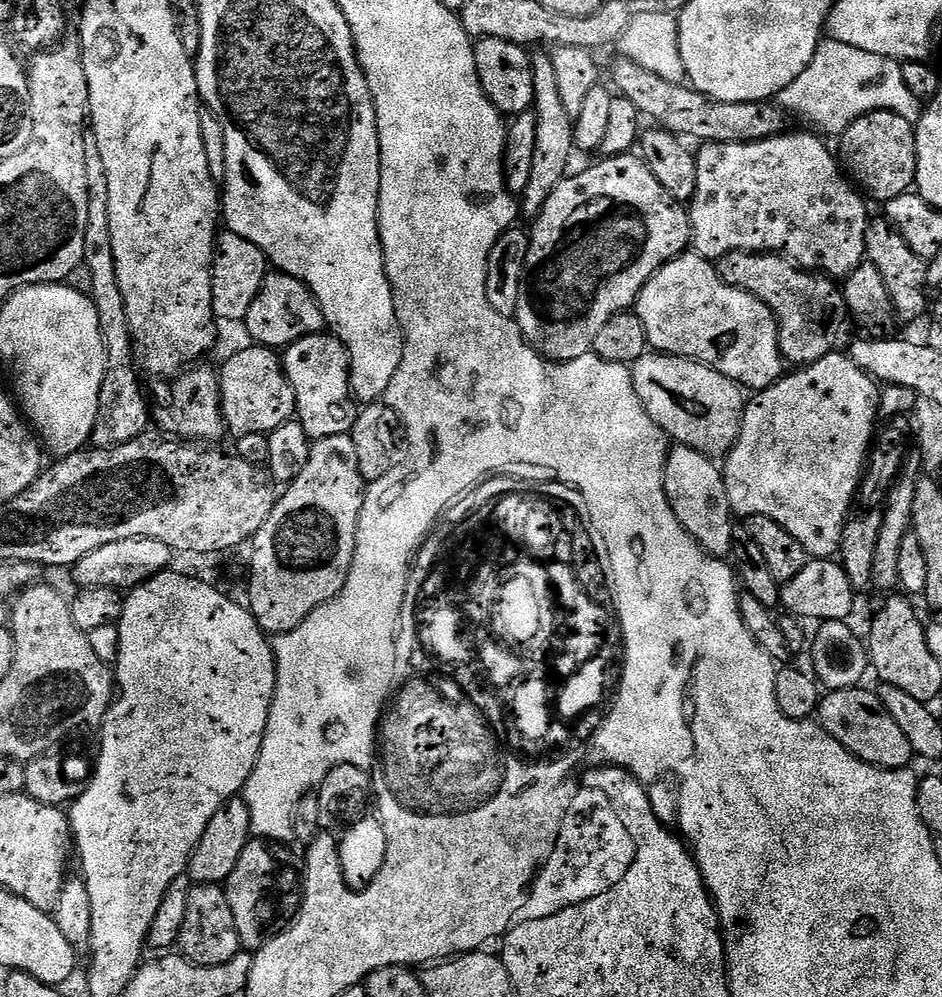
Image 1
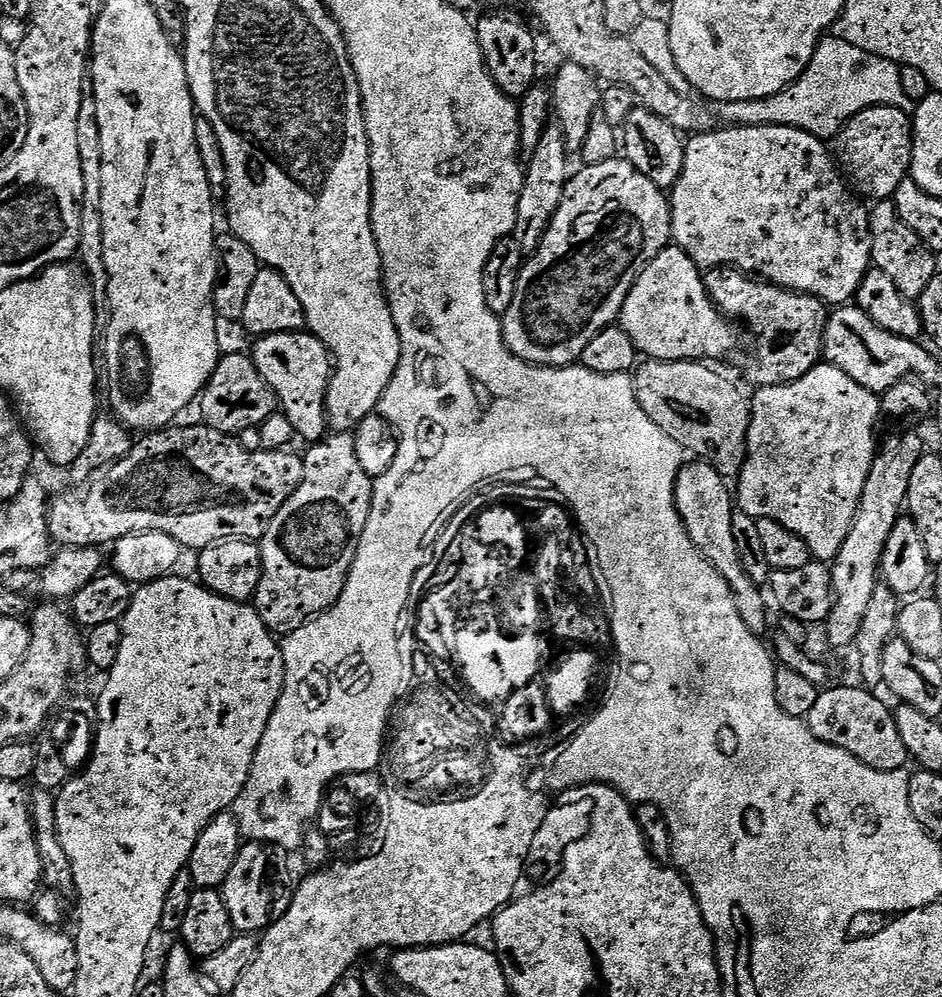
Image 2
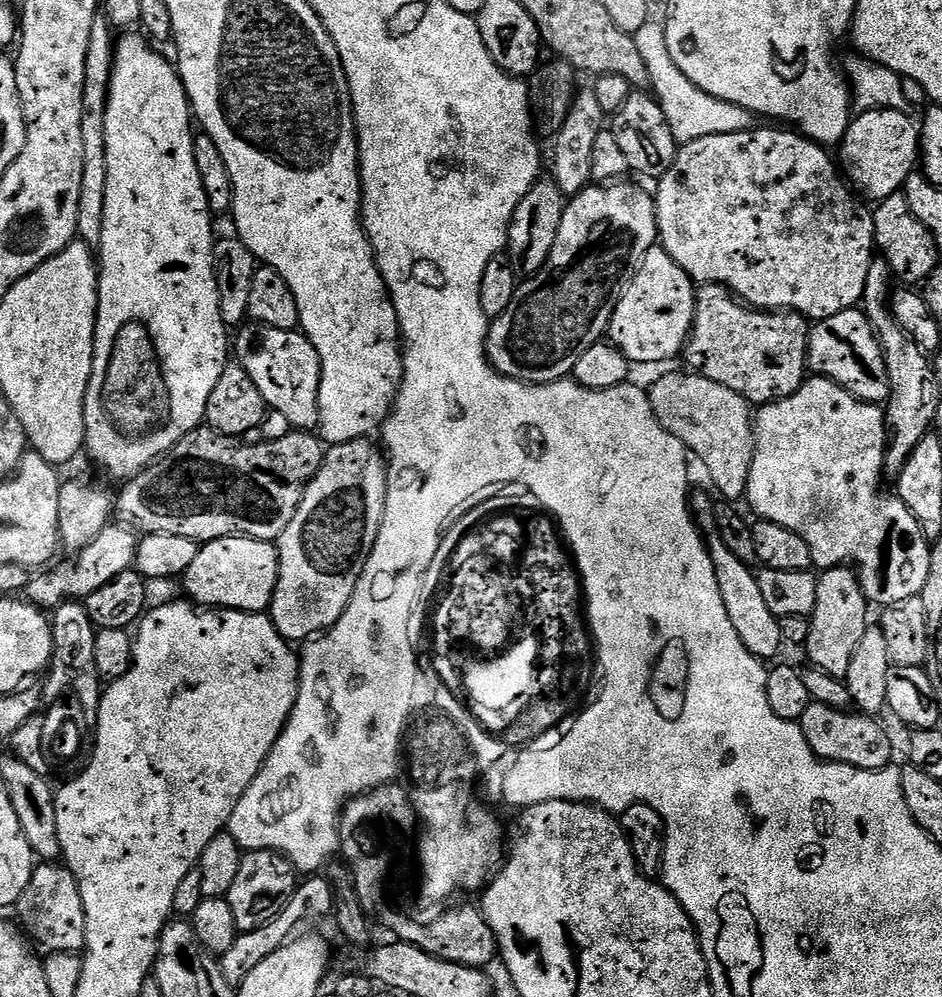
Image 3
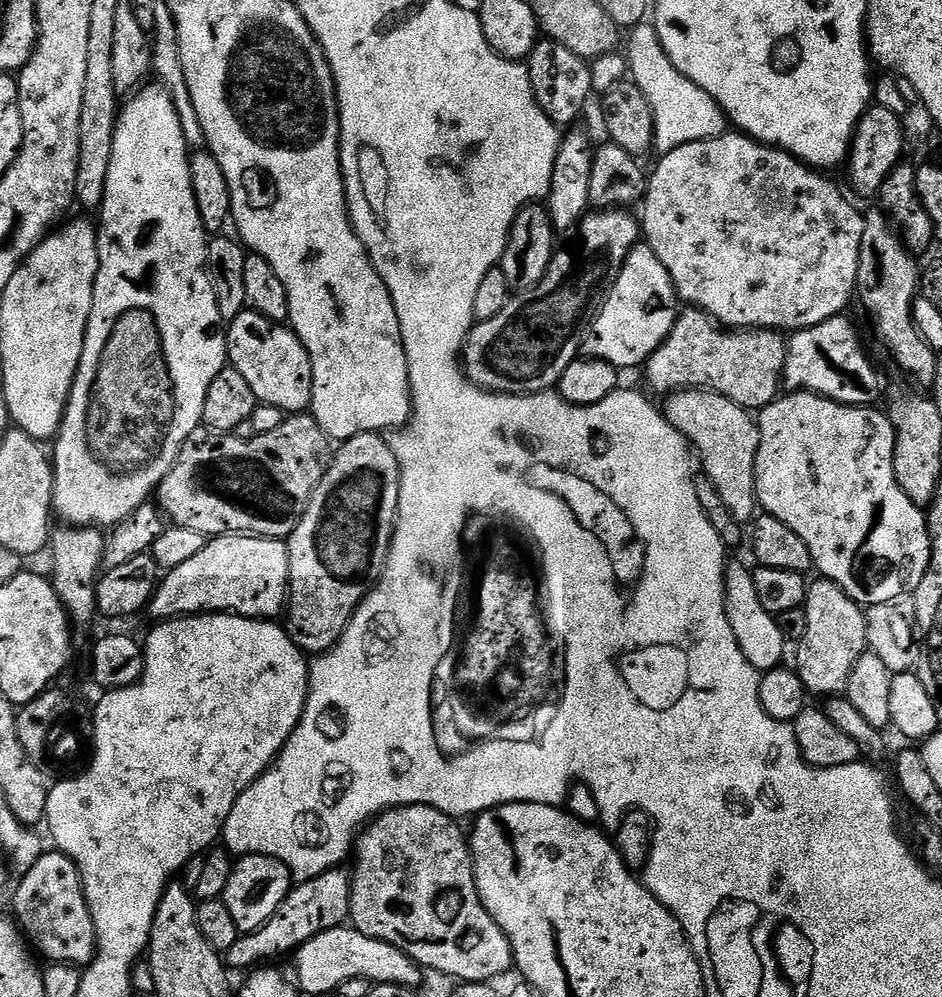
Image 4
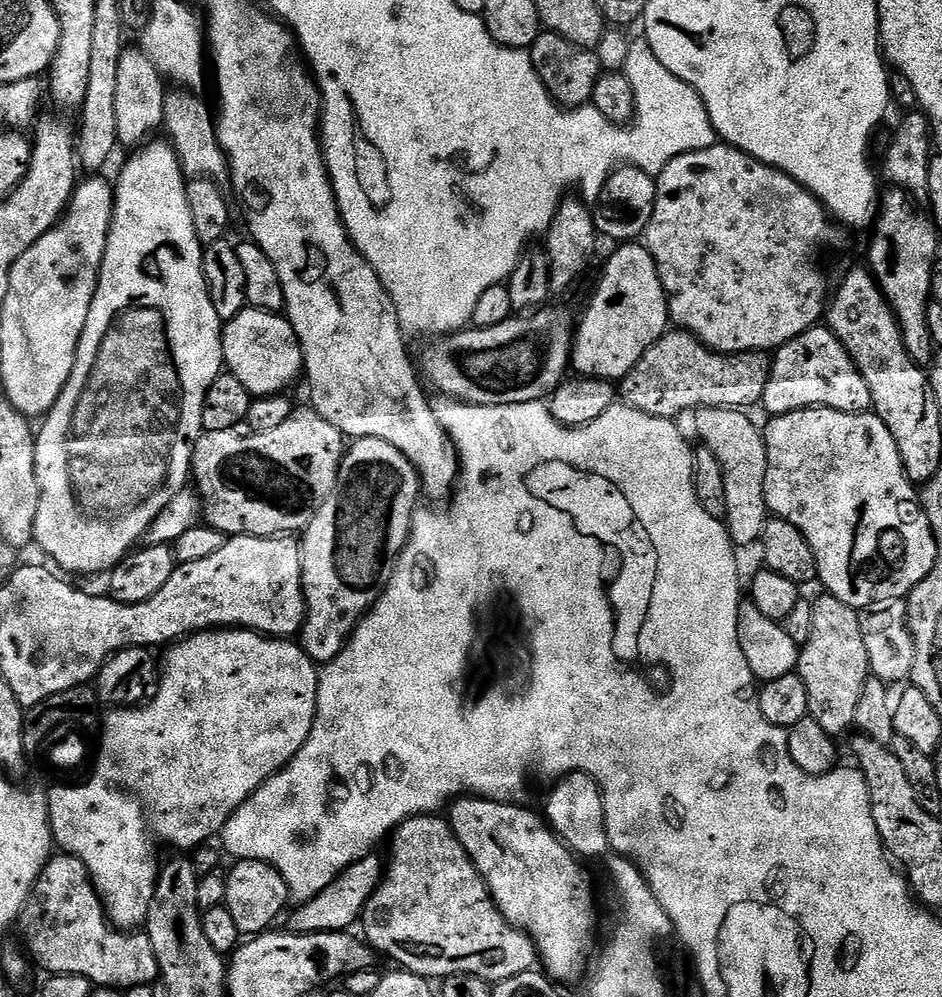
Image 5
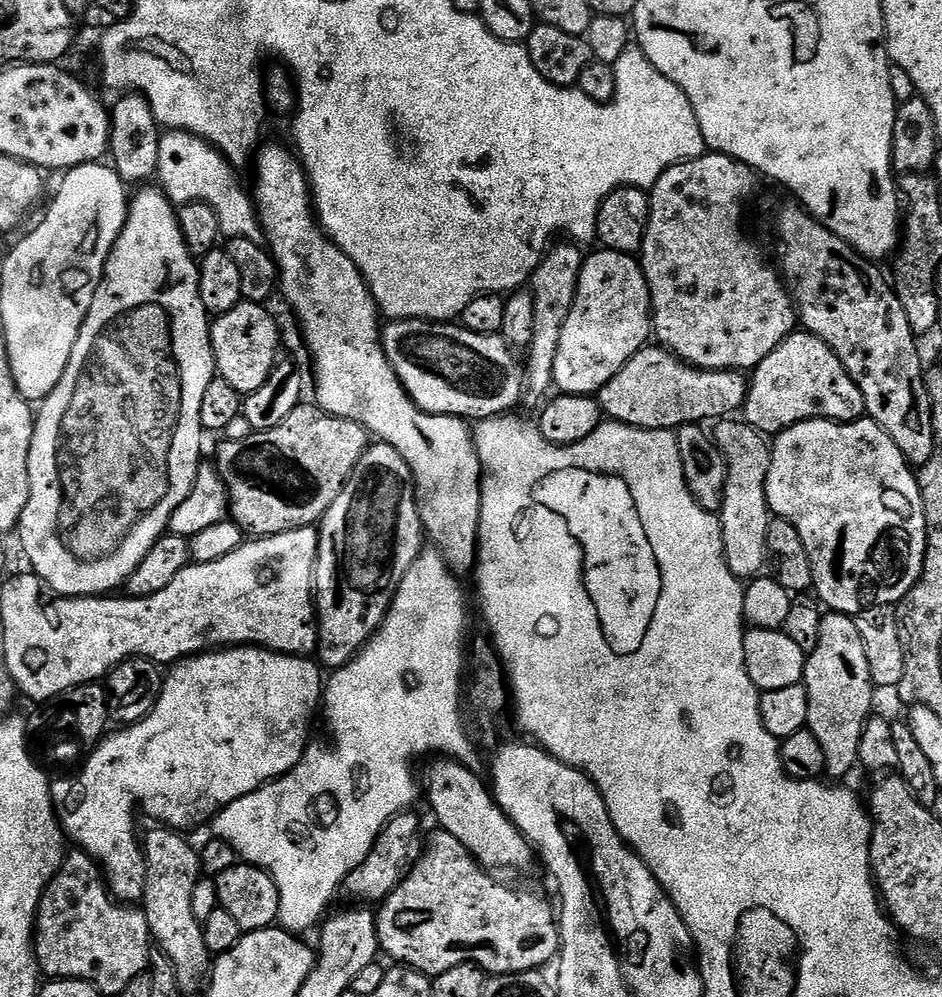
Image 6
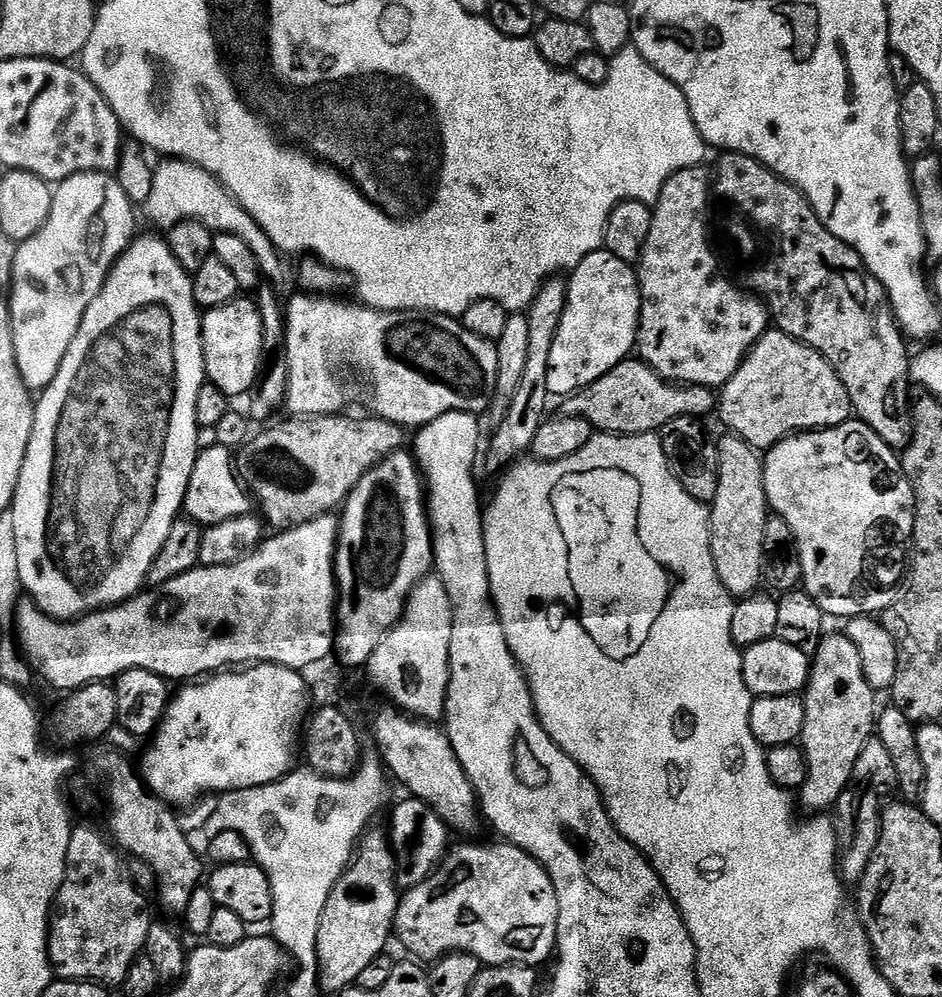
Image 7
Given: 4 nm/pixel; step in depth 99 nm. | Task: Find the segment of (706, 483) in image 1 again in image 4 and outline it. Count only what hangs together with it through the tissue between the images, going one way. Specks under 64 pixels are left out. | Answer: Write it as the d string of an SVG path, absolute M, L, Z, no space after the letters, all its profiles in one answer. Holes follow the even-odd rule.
M729 563L724 578L724 605L726 618L730 621L730 630L734 630L734 638L738 638L738 646L742 646L742 654L746 654L746 662L763 674L772 668L781 667L785 663L784 647L786 641L777 617L762 606L754 587L753 569L743 568L740 564Z

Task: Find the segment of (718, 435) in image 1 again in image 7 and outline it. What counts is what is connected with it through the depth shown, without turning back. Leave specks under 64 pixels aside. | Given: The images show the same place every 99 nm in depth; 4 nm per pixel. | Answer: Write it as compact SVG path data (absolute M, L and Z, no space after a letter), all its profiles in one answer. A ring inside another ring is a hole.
M724 434L724 437L719 437L716 449L720 459L718 494L710 505L714 566L718 570L718 578L722 578L722 586L726 586L731 596L743 598L753 595L759 589L756 587L761 587L764 574L764 531L770 515L764 489L764 462L761 453L751 448L741 436Z

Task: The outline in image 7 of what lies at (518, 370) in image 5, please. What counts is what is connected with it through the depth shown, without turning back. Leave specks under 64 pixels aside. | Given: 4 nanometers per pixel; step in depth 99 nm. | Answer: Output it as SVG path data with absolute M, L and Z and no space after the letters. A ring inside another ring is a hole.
M297 294L287 301L284 312L284 356L288 363L288 385L285 390L283 407L286 411L288 410L289 417L335 416L343 409L340 407L344 404L344 388L340 385L339 378L332 376L332 360L336 364L345 364L348 368L360 367L361 374L368 379L368 384L372 387L372 408L376 411L373 413L379 419L388 420L391 424L399 424L408 430L419 430L424 425L442 418L442 414L447 412L482 414L488 409L498 374L498 350L493 341L478 338L478 334L470 334L470 330L466 330L459 319L450 316L437 316L434 312L382 312L378 308L370 308L360 302L347 304L344 300L332 299L336 298L328 294Z

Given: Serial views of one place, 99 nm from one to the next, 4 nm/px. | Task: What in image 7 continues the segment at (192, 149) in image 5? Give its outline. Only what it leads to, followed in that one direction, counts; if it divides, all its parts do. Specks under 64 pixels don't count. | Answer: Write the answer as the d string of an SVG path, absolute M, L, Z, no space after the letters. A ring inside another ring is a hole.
M164 158L154 168L154 187L150 190L150 198L142 206L142 212L148 215L148 220L156 228L167 230L183 220L197 220L213 233L225 232L234 234L234 238L242 238L250 250L254 250L254 258L258 258L260 270L266 284L275 290L281 298L291 298L297 295L298 280L294 268L287 264L280 249L270 242L266 230L250 218L250 214L222 186L218 178L214 178L202 166L194 166L185 160Z

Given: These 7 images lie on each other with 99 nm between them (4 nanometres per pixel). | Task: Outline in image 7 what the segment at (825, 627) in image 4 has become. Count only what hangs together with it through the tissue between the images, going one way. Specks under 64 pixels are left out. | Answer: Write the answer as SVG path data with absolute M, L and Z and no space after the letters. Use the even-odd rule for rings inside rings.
M843 634L825 635L808 669L808 687L803 693L806 722L800 735L808 763L806 782L798 790L798 800L812 810L828 810L840 801L854 774L854 762L862 746L873 739L878 715L877 693L862 674L858 646Z

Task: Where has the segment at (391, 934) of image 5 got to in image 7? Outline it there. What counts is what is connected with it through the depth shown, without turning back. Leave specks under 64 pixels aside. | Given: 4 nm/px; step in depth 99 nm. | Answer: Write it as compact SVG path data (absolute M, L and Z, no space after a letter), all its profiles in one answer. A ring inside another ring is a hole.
M507 842L496 843L500 844L455 845L422 883L401 895L394 936L414 955L421 956L416 958L435 962L449 952L465 952L474 954L484 966L541 966L553 959L557 951L558 898L552 880L530 854Z

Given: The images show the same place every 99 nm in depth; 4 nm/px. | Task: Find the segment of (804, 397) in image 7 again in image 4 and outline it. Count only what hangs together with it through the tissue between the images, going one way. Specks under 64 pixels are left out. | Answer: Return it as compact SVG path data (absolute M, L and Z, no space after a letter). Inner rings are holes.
M841 314L813 328L802 328L791 333L783 387L789 393L813 392L852 408L875 405L880 396L880 376L856 333L856 328Z

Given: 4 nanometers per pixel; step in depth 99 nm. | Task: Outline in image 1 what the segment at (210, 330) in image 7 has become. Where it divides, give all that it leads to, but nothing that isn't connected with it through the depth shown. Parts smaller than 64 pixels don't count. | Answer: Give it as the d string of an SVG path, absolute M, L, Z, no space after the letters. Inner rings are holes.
M331 334L307 336L283 349L284 372L296 395L295 419L312 442L346 436L355 426L358 404L352 394L352 369L342 341Z

